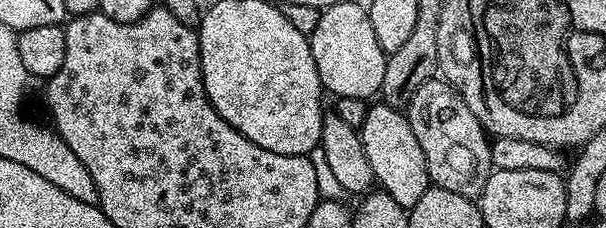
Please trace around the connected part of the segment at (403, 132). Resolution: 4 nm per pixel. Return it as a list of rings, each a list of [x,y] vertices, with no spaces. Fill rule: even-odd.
[[[387,102],[372,104],[366,114],[366,122],[358,129],[360,141],[366,150],[366,158],[370,158],[370,166],[376,175],[376,184],[398,202],[405,210],[410,210],[426,194],[430,186],[426,170],[426,154],[422,154],[422,146],[418,146],[418,138],[414,138],[414,130],[410,130],[407,115],[399,107]]]

